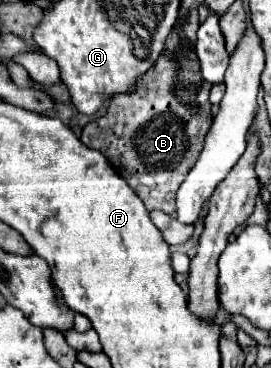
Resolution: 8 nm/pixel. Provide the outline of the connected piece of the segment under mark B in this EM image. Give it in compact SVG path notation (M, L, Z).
M159 56L155 68L151 72L143 74L137 80L137 92L133 94L119 94L113 96L107 108L107 114L101 116L99 120L93 120L85 126L81 134L81 142L93 150L99 150L115 168L117 172L127 180L127 184L133 188L135 194L141 190L141 200L147 210L163 210L167 214L175 212L175 192L179 190L179 184L185 180L187 172L191 170L191 164L195 164L201 148L203 148L203 138L211 126L211 104L209 104L209 90L211 84L203 82L199 94L197 94L197 110L193 106L185 106L177 100L173 94L173 78L177 74L177 60Z

